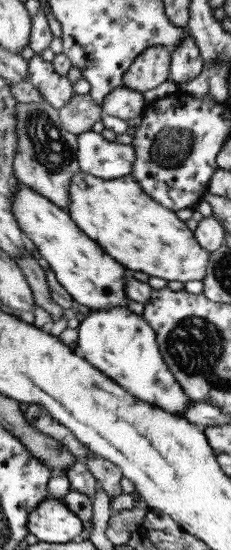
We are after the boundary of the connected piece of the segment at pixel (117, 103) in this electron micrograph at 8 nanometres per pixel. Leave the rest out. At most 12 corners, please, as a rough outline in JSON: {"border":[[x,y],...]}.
{"border":[[123,85],[104,99],[105,115],[142,118],[144,94]]}

